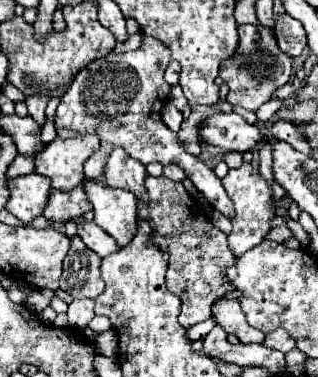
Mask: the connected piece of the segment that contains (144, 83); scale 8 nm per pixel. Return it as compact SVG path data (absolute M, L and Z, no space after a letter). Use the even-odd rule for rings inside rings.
M141 35L141 47L137 51L123 53L119 61L125 65L89 65L87 71L79 71L77 81L71 83L57 107L55 127L59 137L67 139L79 133L97 133L101 139L99 151L93 153L85 163L85 177L103 177L109 153L115 147L121 147L131 159L143 165L155 161L161 165L177 163L193 181L193 185L211 201L211 205L223 215L231 217L231 199L227 197L221 179L199 157L187 153L177 133L161 121L161 109L167 103L171 91L163 79L163 71L171 61L171 51L155 37Z

